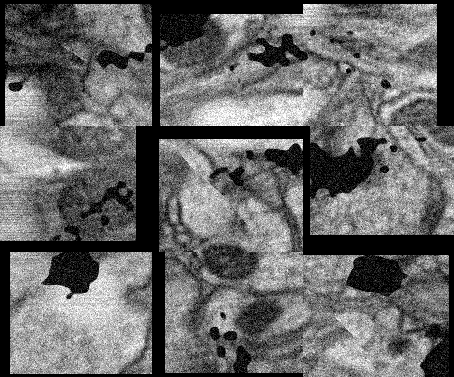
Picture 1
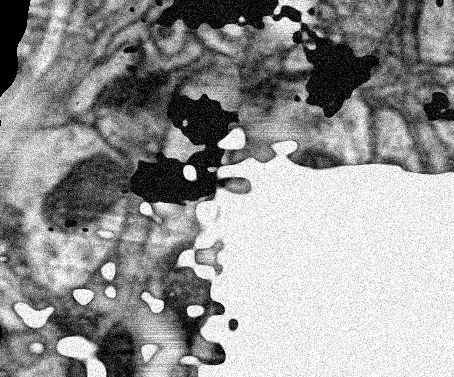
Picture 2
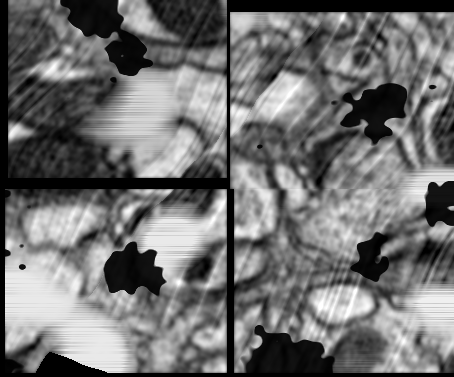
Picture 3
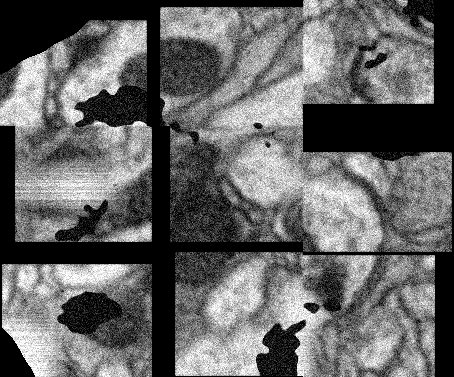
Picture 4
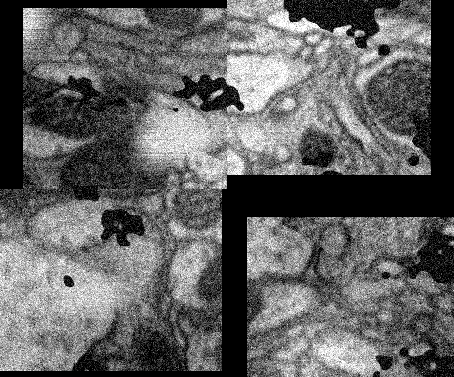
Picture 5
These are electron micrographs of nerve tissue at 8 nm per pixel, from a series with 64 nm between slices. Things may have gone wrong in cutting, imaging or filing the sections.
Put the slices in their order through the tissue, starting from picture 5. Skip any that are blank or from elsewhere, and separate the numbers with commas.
5, 1, 4, 3, 2

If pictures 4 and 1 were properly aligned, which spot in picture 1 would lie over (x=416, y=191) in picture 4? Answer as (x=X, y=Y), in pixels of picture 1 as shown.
(x=334, y=224)

